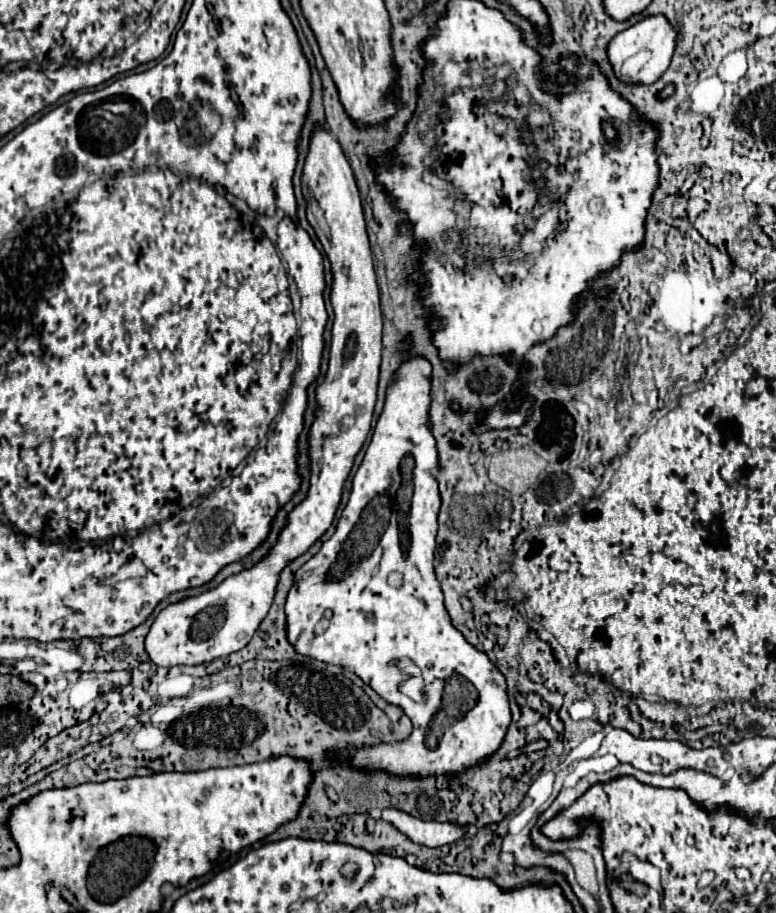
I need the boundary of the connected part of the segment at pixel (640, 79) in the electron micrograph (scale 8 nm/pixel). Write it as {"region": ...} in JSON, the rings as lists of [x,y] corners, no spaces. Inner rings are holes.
{"region":[[[650,16],[650,18],[634,24],[634,26],[630,26],[628,30],[620,32],[618,36],[614,36],[614,40],[608,44],[608,60],[610,60],[612,68],[614,68],[614,74],[620,76],[624,82],[628,82],[628,84],[646,84],[648,86],[648,84],[656,82],[666,72],[666,68],[670,66],[670,58],[674,54],[674,46],[676,46],[676,32],[670,26],[670,22],[664,16]],[[640,50],[650,50],[650,54],[652,54],[650,60],[634,76],[630,76],[630,78],[622,76],[622,72],[620,72],[622,64],[630,56],[638,54]]]}

